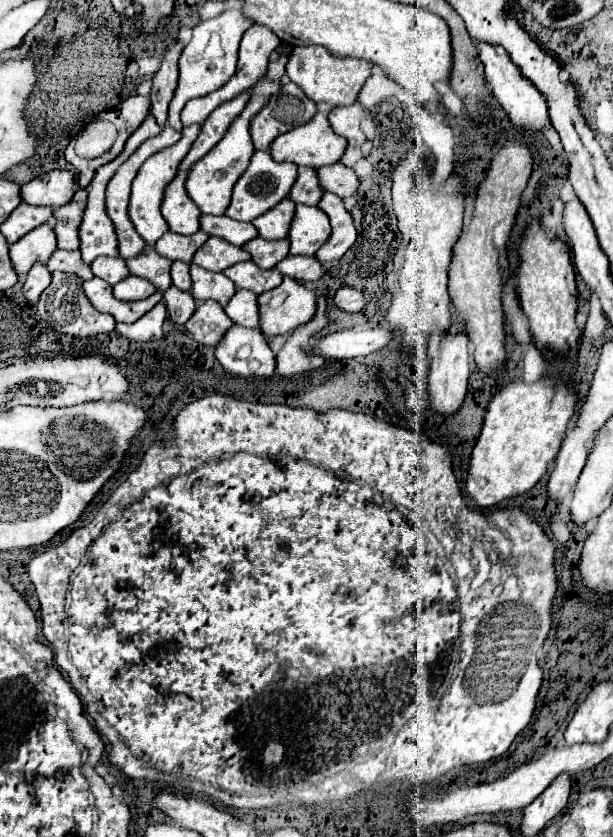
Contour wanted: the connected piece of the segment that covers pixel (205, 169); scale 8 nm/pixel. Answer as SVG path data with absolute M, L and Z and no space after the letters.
M253 95L249 99L247 107L243 109L243 113L235 119L235 123L225 133L225 137L191 169L191 175L189 175L185 187L187 187L189 197L197 203L202 214L225 215L225 211L231 203L233 185L243 175L243 171L249 167L249 161L255 151L253 143L251 143L251 133L249 133L251 119L265 107L267 101L269 101L269 97L265 97L265 95Z

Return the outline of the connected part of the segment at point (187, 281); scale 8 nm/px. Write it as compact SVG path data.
M175 261L171 267L171 279L173 285L181 291L189 291L191 289L191 275L189 275L189 265L183 261Z

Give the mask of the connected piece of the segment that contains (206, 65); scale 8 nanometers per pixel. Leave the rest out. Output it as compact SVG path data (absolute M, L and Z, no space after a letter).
M227 9L221 15L201 21L199 25L193 27L193 37L191 41L185 45L181 59L179 59L179 85L177 91L169 103L169 119L167 123L175 129L181 131L181 119L179 113L183 109L183 105L193 99L193 97L203 97L215 89L219 89L221 85L225 85L233 75L235 75L235 65L237 65L237 49L239 49L239 41L241 35L255 25L253 19L245 17L241 11L235 9Z

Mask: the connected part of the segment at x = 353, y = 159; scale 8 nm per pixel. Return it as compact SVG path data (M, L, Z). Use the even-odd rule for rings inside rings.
M353 103L347 107L335 107L329 115L329 123L331 123L333 131L343 135L349 141L347 151L341 159L341 163L345 163L347 167L353 167L363 157L361 145L367 141L367 137L361 131L361 121L365 117L367 117L367 111L359 103Z

